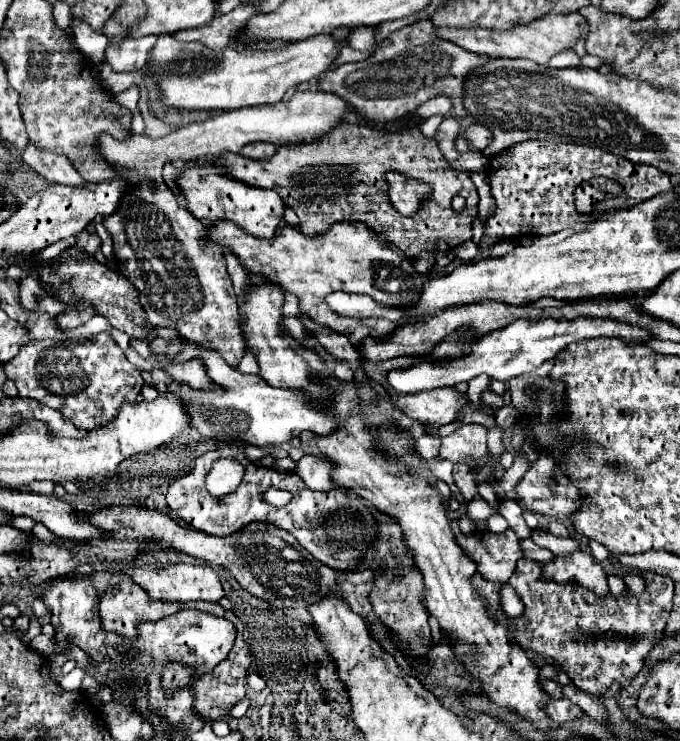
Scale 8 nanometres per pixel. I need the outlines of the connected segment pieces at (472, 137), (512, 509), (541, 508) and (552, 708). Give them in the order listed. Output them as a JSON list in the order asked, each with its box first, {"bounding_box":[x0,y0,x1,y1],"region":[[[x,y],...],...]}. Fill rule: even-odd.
[{"bounding_box":[464,123,492,151],"region":[[[474,123],[474,125],[468,125],[468,127],[466,127],[466,131],[464,131],[464,139],[470,143],[470,147],[482,151],[482,149],[486,149],[486,147],[490,145],[490,141],[492,141],[492,133],[490,133],[490,129],[486,129],[484,125]]]},{"bounding_box":[498,499,530,539],"region":[[[508,499],[508,501],[500,503],[500,505],[498,505],[498,511],[504,515],[504,519],[508,521],[508,525],[512,527],[512,531],[514,531],[520,539],[530,537],[530,527],[526,525],[526,521],[524,521],[524,517],[522,517],[522,507],[520,507],[516,501]]]},{"bounding_box":[514,453,580,522],"region":[[[540,453],[538,461],[526,471],[526,475],[524,475],[524,477],[520,479],[520,483],[514,487],[514,491],[516,491],[518,503],[520,503],[522,507],[526,507],[528,511],[534,511],[534,513],[548,515],[548,517],[552,517],[552,519],[560,522],[564,522],[567,519],[569,520],[572,513],[576,511],[578,503],[580,503],[580,493],[578,493],[578,489],[568,481],[568,477],[562,475],[560,467],[554,463],[554,459],[552,459],[550,453]],[[550,477],[558,477],[558,489],[556,489],[556,491],[550,491],[550,489],[548,489]]]},{"bounding_box":[544,697,582,725],"region":[[[548,697],[548,703],[544,705],[544,711],[546,711],[546,715],[550,717],[550,721],[554,725],[572,721],[572,719],[582,715],[582,709],[578,705],[574,705],[572,701],[568,701],[568,699],[554,699],[554,697]]]}]

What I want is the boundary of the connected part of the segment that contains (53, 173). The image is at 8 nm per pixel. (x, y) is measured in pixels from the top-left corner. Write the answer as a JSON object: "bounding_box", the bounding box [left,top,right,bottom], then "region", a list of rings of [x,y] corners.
{"bounding_box":[22,143,84,185],"region":[[[32,143],[26,147],[22,159],[38,175],[42,175],[44,179],[48,179],[52,183],[80,185],[80,181],[84,181],[80,177],[80,173],[76,173],[76,167],[64,155],[56,155],[56,153],[50,153],[46,149],[38,149]]]}

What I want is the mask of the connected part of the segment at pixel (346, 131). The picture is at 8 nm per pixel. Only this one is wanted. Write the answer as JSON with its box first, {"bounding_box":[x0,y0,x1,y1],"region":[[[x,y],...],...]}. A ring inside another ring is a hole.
{"bounding_box":[218,125,478,257],"region":[[[340,125],[340,129],[332,129],[328,137],[310,143],[282,145],[270,161],[254,161],[238,153],[224,153],[218,163],[220,161],[232,177],[248,185],[274,189],[284,205],[296,211],[304,233],[324,231],[336,221],[360,221],[382,237],[388,237],[388,241],[392,241],[406,257],[416,257],[426,249],[438,247],[442,247],[442,251],[428,253],[450,253],[466,239],[472,239],[470,227],[478,213],[478,191],[468,179],[468,173],[450,169],[436,141],[426,139],[418,127],[382,133],[362,125]],[[388,171],[404,173],[416,181],[428,181],[432,187],[442,187],[442,197],[440,193],[432,193],[432,201],[424,201],[424,209],[420,209],[416,217],[410,217],[414,225],[412,229],[406,229],[404,217],[400,217],[388,201]],[[460,193],[466,197],[466,209],[462,213],[450,207],[452,197]]]}

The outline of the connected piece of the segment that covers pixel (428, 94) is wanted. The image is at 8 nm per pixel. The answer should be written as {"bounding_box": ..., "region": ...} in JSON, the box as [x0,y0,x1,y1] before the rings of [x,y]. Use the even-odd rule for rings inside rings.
{"bounding_box":[318,19,488,123],"region":[[[426,19],[390,33],[378,45],[372,57],[328,71],[326,77],[318,81],[318,87],[324,93],[336,93],[338,97],[344,97],[348,105],[360,109],[364,117],[372,117],[372,121],[378,123],[396,121],[396,117],[412,113],[420,103],[436,95],[446,95],[452,101],[452,115],[460,119],[466,115],[462,105],[462,81],[470,71],[486,61],[488,57],[484,55],[464,51],[454,43],[436,37],[436,27],[432,27]]]}

